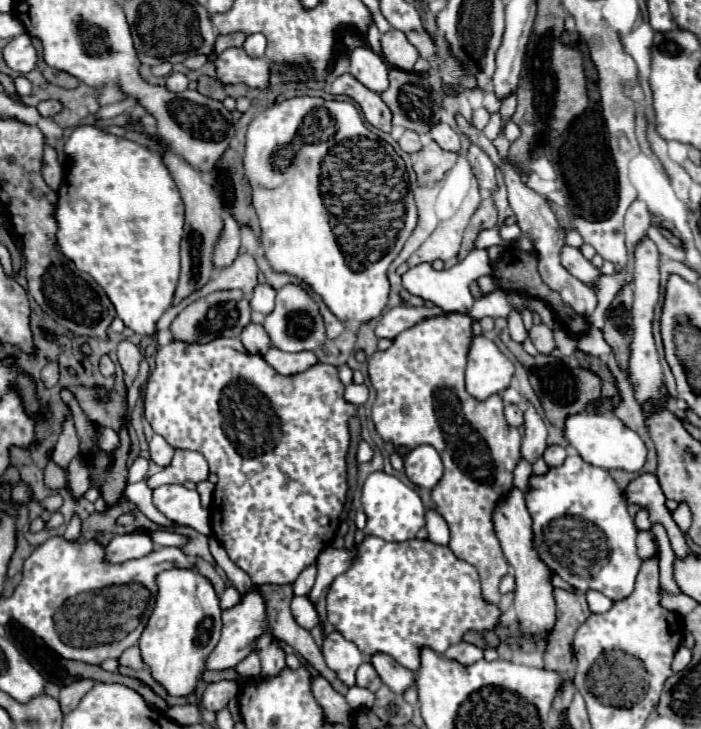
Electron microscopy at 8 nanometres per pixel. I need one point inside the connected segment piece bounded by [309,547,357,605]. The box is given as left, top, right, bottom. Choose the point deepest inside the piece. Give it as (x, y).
(332, 562)

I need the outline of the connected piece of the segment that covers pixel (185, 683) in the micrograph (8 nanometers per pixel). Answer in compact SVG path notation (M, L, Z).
M195 569L163 571L157 583L157 605L139 639L139 649L153 679L163 685L169 695L185 697L195 691L205 661L219 643L221 607L211 583Z

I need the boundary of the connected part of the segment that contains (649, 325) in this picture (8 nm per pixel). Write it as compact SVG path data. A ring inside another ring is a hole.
M645 239L637 245L635 251L635 267L633 267L633 345L631 345L631 359L629 359L629 371L631 371L631 383L635 387L635 399L639 403L643 401L659 401L661 385L663 385L663 371L653 339L653 315L657 301L661 297L659 289L659 251L651 239Z

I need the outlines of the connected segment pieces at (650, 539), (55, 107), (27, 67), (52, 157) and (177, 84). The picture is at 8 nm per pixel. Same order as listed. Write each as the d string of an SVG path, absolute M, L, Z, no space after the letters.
M641 531L637 537L637 551L641 559L649 559L655 555L657 551L657 543L655 543L655 535L651 531Z
M49 99L49 101L41 101L37 105L37 109L39 109L39 113L43 117L53 117L53 115L57 115L57 113L63 111L63 103L61 101L55 101L55 99Z
M25 33L11 39L3 49L3 59L13 71L21 75L27 75L29 71L33 71L37 65L37 51L31 43L31 37Z
M45 145L45 155L43 155L43 169L41 169L41 173L43 173L45 183L47 183L53 191L57 191L59 185L61 185L61 181L63 181L63 167L61 167L61 163L57 161L55 149L51 149L51 147L47 147L47 145Z
M171 73L171 75L167 77L165 85L167 85L167 89L169 89L169 91L179 93L179 91L185 91L185 89L187 89L189 79L187 79L183 73Z

